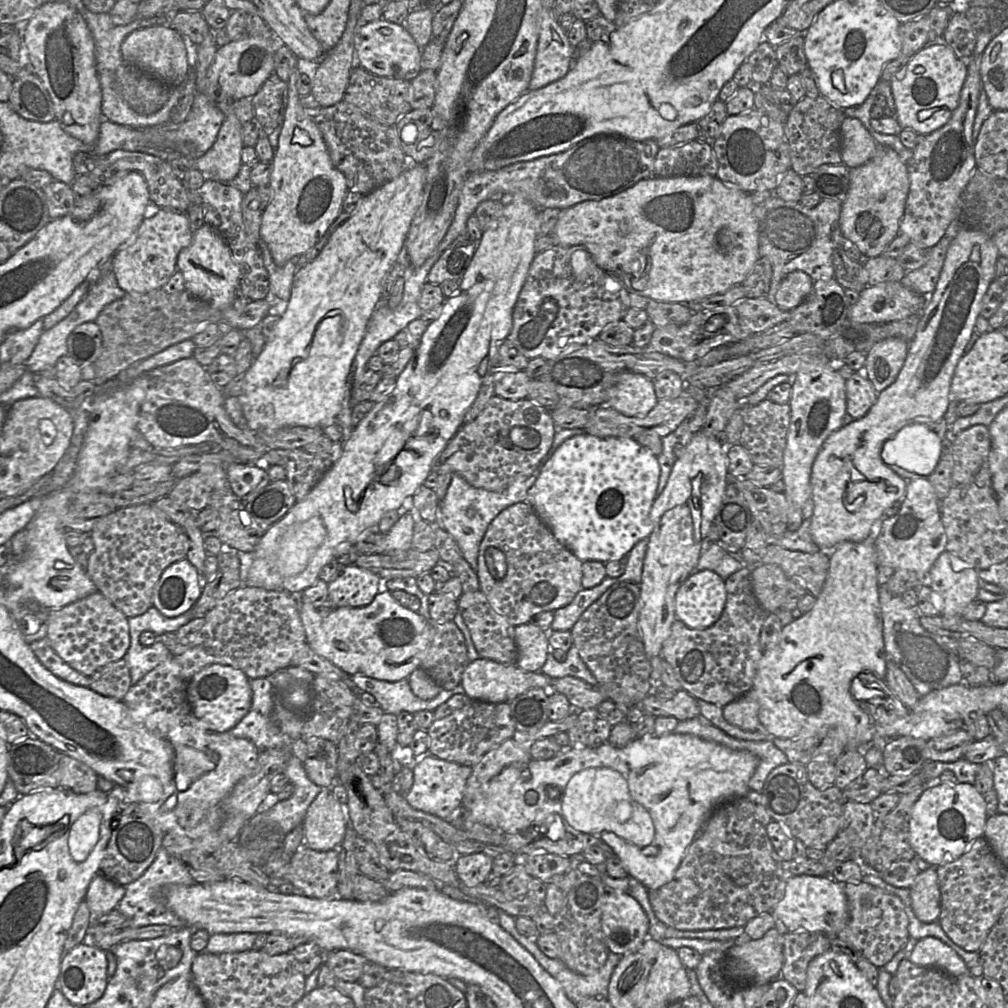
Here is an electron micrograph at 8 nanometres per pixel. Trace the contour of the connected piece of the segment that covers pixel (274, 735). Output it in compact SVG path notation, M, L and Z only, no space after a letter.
M267 677L250 679L252 703L243 719L228 731L236 738L250 740L258 752L285 747L292 741L273 721L274 690Z

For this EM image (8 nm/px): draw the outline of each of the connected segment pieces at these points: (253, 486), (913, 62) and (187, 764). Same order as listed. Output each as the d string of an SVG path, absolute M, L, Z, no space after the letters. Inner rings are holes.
M232 463L225 470L230 488L239 498L247 498L270 482L267 471L252 464Z
M938 38L919 50L890 80L896 120L901 128L911 129L919 135L928 135L943 127L958 107L967 72L966 60L957 57L944 38ZM928 109L933 109L933 114L926 120L920 121L918 113Z
M181 748L177 752L175 764L177 789L179 791L188 789L194 780L214 768L215 763L205 753L192 748Z

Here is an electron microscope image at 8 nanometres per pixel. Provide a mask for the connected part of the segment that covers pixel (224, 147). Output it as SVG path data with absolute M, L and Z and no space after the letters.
M234 114L226 116L212 147L195 163L206 180L228 183L241 168L243 125Z

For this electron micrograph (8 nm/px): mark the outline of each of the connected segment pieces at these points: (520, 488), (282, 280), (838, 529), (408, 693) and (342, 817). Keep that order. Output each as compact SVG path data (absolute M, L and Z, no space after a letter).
M537 466L531 476L523 482L515 482L502 490L486 490L471 486L461 475L452 474L452 479L447 493L442 501L439 501L438 525L442 525L457 542L462 556L467 560L473 570L478 568L478 555L480 543L493 519L508 506L524 502L530 487L536 481L543 466Z
M260 239L260 247L264 266L269 275L269 291L273 296L277 296L280 301L288 302L291 297L292 284L295 273L300 269L298 267L299 257L291 258L285 265L278 266L271 255L267 244Z
M959 228L948 247L936 288L927 298L915 337L909 343L908 355L898 377L889 387L878 393L876 402L864 417L836 430L823 443L811 471L811 499L814 508L810 530L820 552L826 554L843 541L862 542L872 537L884 511L904 498L907 481L882 461L882 446L906 425L928 425L944 418L952 399L951 382L955 368L965 354L966 346L975 330L982 300L994 279L999 256L992 237L975 228Z
M354 674L352 682L361 691L372 694L378 706L385 712L398 715L402 711L415 714L418 711L435 711L440 705L456 694L464 694L464 688L459 684L451 690L442 689L440 693L431 700L422 700L415 696L409 686L407 678L399 681L388 682Z
M322 789L310 804L302 823L304 830L303 845L314 851L329 851L342 843L348 826L345 807L333 796L331 789Z

